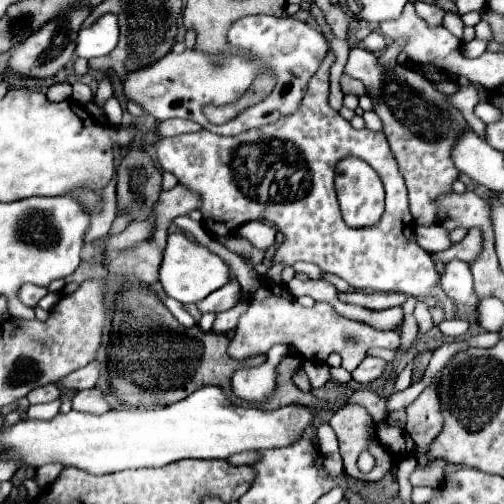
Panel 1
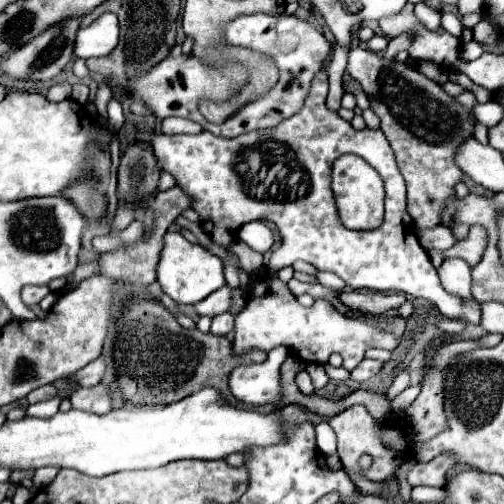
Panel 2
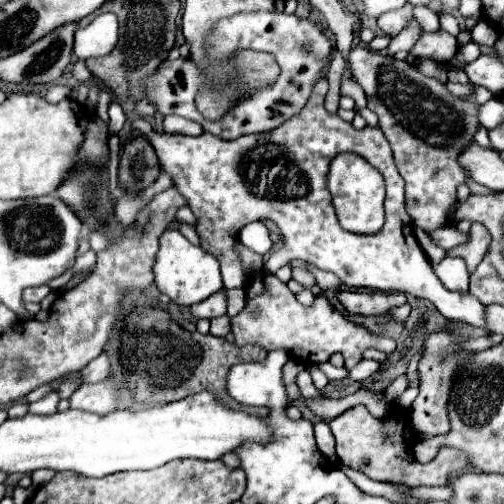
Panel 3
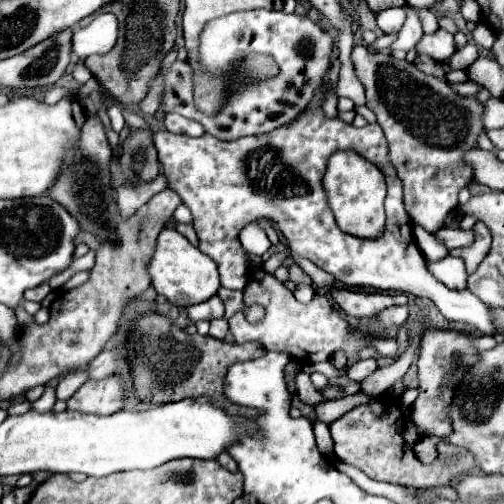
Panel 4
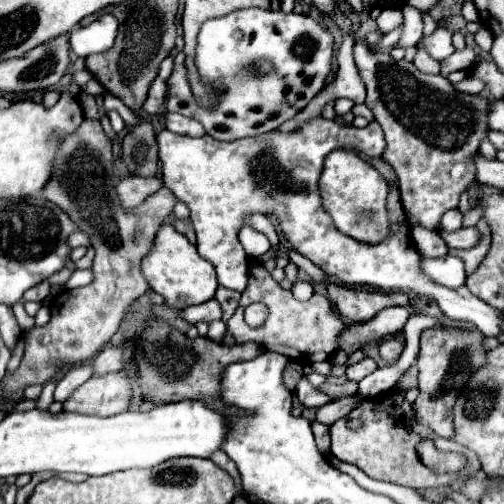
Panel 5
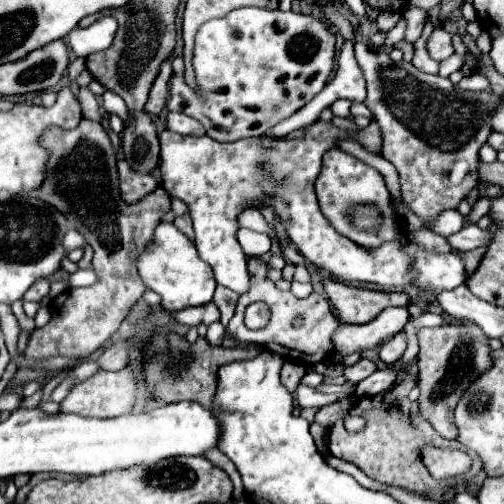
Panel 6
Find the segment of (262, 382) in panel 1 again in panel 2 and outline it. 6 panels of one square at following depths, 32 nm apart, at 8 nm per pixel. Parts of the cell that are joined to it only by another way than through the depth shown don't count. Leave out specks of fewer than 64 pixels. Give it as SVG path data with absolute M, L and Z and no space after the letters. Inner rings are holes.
M274 348L266 362L238 366L230 376L230 390L236 400L246 404L268 404L280 400L280 366L288 356L288 348Z

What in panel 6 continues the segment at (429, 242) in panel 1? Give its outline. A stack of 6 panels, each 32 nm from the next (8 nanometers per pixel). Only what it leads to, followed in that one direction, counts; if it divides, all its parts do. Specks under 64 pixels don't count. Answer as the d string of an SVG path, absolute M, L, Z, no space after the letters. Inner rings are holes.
M470 224L470 226L464 226L460 232L448 236L448 244L452 244L452 248L456 248L456 250L474 250L474 248L490 242L494 232L496 232L494 226L490 226L488 232L484 232L476 224Z

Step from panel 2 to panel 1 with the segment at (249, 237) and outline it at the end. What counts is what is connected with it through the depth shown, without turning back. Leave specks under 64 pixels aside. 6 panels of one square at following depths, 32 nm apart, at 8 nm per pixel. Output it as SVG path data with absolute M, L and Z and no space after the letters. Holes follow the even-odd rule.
M250 222L250 224L246 224L246 226L240 228L240 234L244 238L248 238L260 250L268 250L274 244L276 232L278 230L274 226L268 226L264 222Z

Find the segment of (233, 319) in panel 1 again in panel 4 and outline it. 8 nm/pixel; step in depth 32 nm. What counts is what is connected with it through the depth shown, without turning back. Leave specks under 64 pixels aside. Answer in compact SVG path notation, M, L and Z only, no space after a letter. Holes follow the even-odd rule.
M218 318L210 322L210 336L224 340L224 336L228 334L228 320L226 318Z

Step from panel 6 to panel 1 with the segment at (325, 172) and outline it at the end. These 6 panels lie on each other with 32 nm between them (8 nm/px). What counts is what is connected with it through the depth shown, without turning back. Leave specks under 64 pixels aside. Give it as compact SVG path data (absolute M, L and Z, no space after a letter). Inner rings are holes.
M344 158L336 166L336 192L338 192L338 202L342 208L342 218L348 226L352 228L362 228L362 226L372 226L380 220L384 212L384 188L382 180L372 172L368 164L360 158Z

